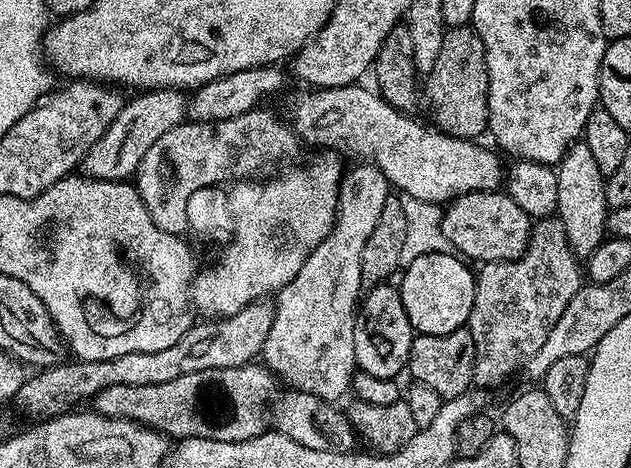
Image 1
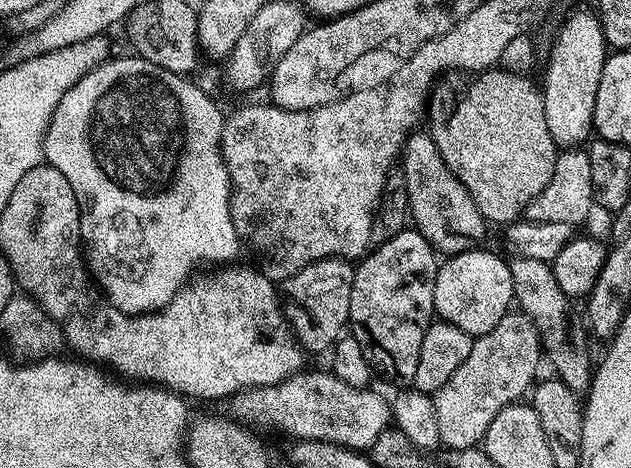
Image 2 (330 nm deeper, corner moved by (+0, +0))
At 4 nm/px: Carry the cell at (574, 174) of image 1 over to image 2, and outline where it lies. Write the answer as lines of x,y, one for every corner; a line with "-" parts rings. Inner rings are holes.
595,11
576,12
561,26
542,83
546,124
550,126
554,142
561,149
583,145
593,135
594,102
598,98
598,82
602,82
602,66
608,61
609,55
604,25

